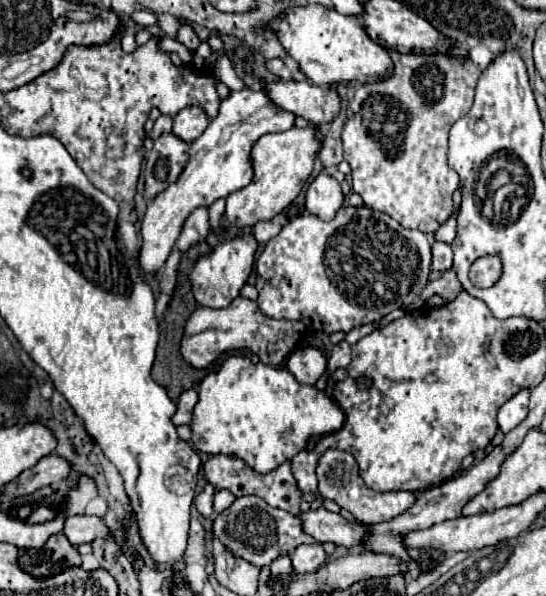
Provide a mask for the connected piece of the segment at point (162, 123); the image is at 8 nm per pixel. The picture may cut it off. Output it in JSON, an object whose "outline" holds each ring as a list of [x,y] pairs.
{"outline":[[[162,115],[162,117],[158,117],[158,119],[156,119],[156,123],[154,123],[154,127],[152,131],[147,134],[147,137],[156,139],[156,137],[160,137],[160,135],[168,133],[170,129],[172,129],[172,117]]]}

